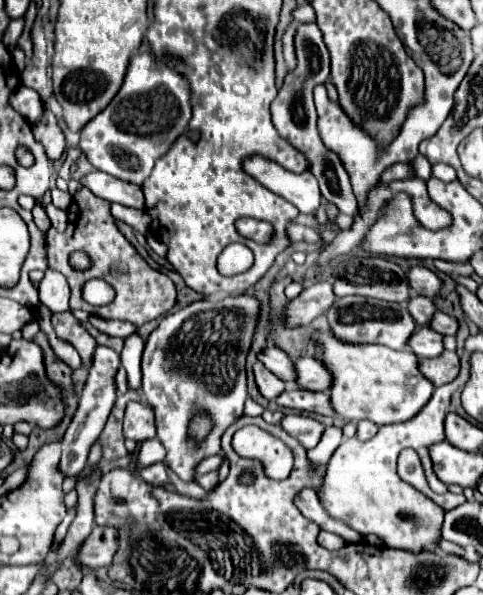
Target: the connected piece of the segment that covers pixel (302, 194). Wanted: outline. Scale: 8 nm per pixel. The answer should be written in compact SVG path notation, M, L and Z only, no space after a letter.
M264 157L246 159L244 169L264 187L268 187L270 191L282 195L286 201L296 205L300 213L314 215L314 211L318 209L320 189L318 189L316 177L310 171L296 175Z

